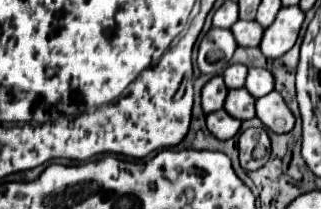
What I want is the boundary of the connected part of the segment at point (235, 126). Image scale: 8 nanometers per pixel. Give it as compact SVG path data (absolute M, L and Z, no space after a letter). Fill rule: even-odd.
M223 109L207 115L207 129L211 131L211 135L215 135L221 141L231 139L239 131L239 125L241 125L241 121L227 115L227 111L223 111Z

